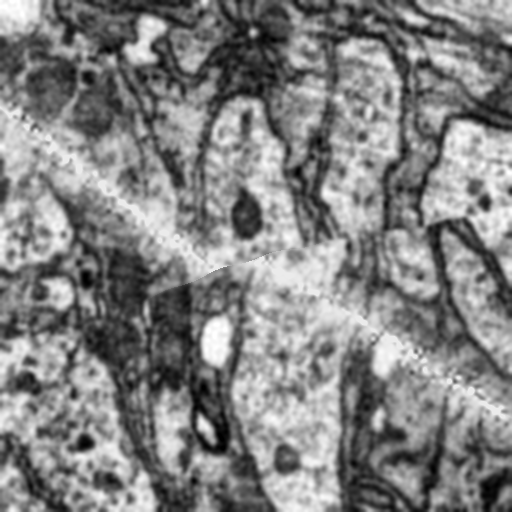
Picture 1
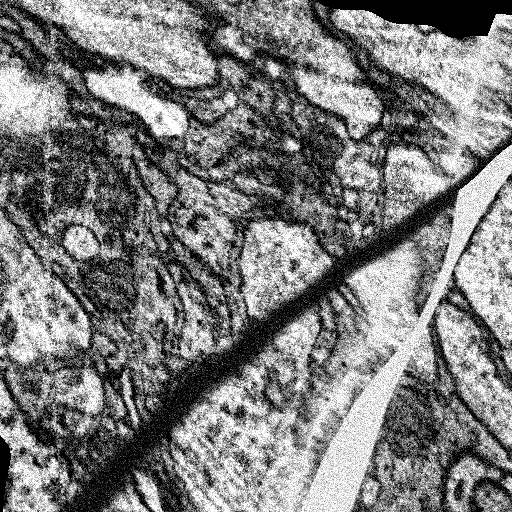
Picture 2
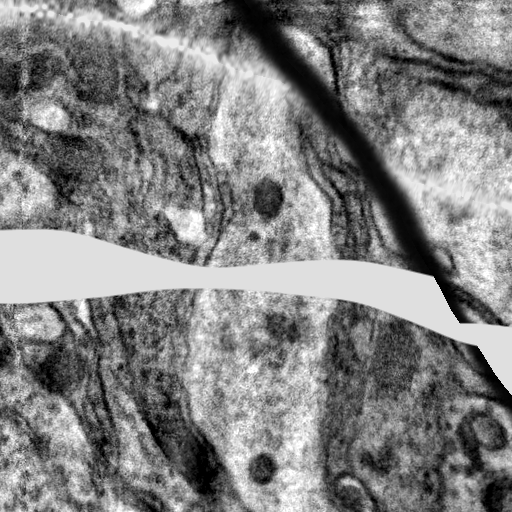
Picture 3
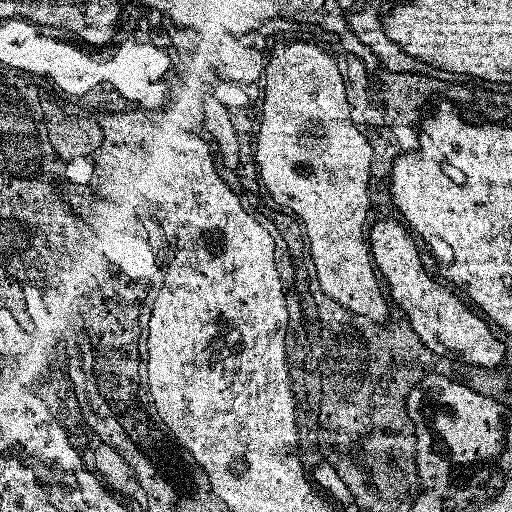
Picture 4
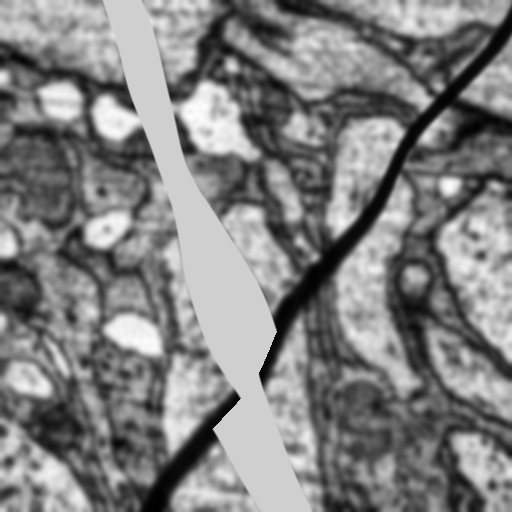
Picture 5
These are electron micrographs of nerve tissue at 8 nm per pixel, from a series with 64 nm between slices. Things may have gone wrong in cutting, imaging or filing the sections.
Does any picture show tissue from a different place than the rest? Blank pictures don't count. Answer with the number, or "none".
none

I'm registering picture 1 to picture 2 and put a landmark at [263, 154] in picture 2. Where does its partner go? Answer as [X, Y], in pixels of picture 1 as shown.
[226, 49]

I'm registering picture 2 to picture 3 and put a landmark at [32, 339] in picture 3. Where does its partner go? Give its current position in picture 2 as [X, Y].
[73, 405]

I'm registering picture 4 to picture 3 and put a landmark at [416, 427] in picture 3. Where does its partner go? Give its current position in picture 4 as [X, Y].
[377, 411]

